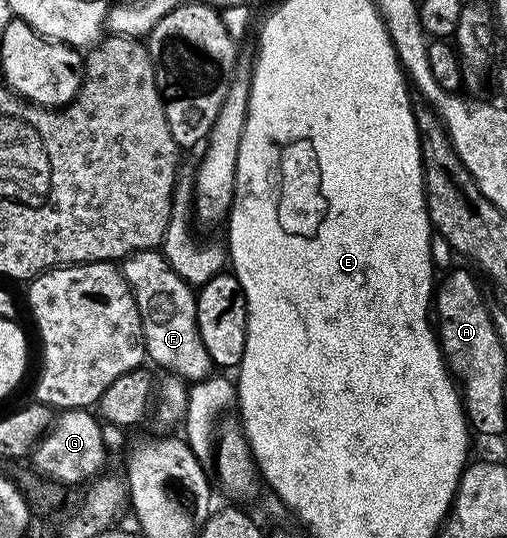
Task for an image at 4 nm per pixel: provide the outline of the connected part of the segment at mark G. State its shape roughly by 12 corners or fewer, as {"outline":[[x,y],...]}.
{"outline":[[62,410],[31,460],[57,485],[96,476],[105,439],[92,410]]}

